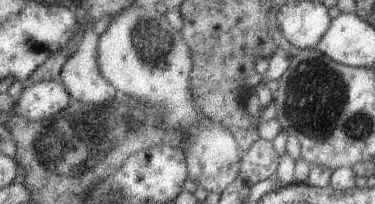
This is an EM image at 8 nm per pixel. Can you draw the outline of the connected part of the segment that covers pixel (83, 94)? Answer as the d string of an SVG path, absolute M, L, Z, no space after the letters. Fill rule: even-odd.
M92 23L85 27L73 56L63 62L58 80L66 92L80 103L106 103L118 94L118 91L100 74L96 62L96 43L98 35L94 33Z

